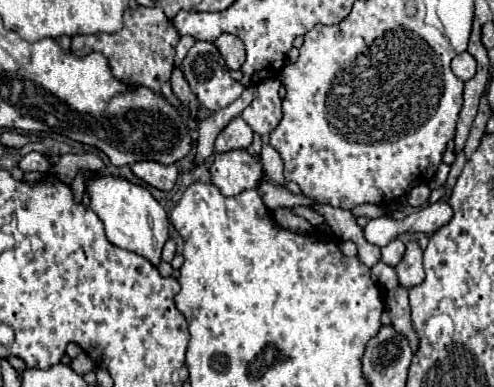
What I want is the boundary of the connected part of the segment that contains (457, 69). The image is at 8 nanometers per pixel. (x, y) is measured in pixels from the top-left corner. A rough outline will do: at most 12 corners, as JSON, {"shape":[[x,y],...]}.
{"shape":[[468,52],[452,60],[452,72],[462,82],[476,74],[476,60]]}

